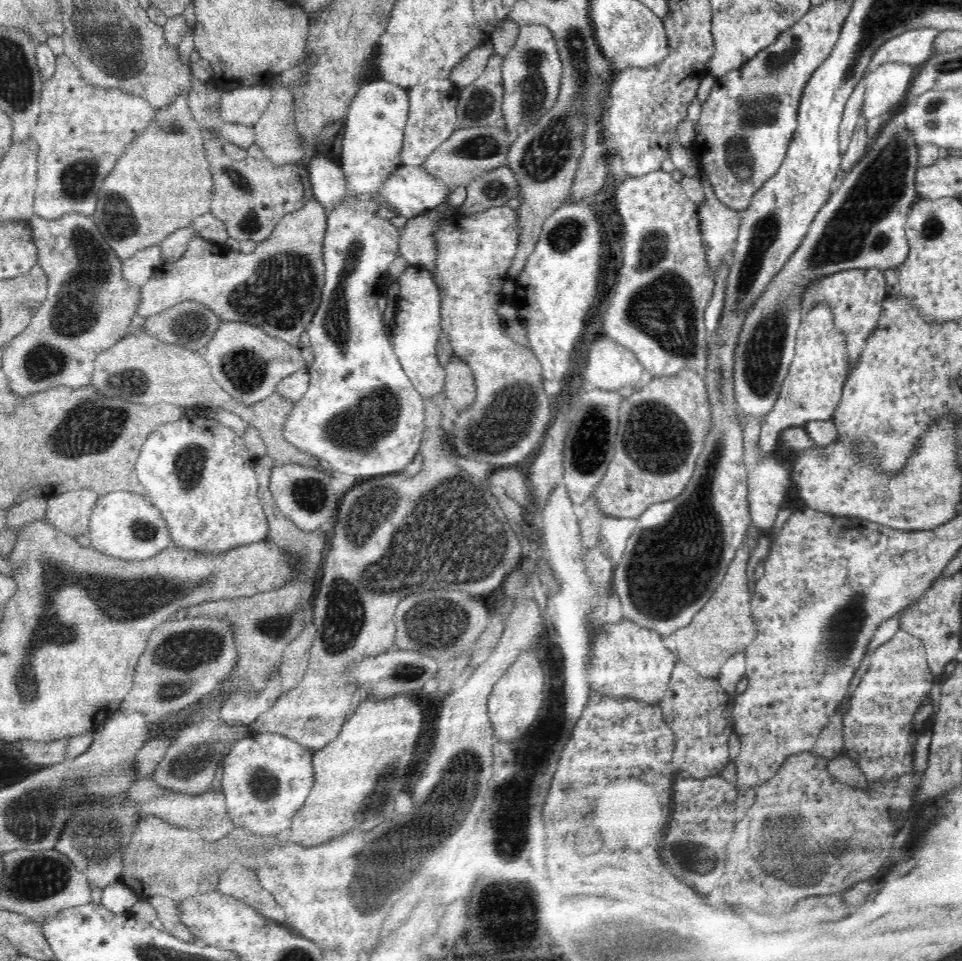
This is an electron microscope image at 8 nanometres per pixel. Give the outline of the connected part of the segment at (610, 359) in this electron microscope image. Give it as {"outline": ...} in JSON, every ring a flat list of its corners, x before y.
{"outline":[[607,336,594,342,587,354,586,372,582,374,585,382,590,382,586,387,612,392,634,386,645,369,638,356]]}

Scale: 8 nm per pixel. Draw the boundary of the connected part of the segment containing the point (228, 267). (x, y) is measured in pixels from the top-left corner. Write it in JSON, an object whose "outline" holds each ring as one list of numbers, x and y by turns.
{"outline":[[308,196,303,208,290,212,275,226,272,234,264,242,257,243,254,252,244,254,228,249,225,245,215,244,192,235,187,249,180,261,162,265,144,286,140,294,142,302,138,304,136,314,148,318,182,301,189,304,204,304,214,311,223,321,240,321,257,326,274,338,281,338,284,342,300,348,300,334,308,330,310,321,321,302,322,290,325,285,325,266,323,261,323,242,327,229,328,212,314,196]]}

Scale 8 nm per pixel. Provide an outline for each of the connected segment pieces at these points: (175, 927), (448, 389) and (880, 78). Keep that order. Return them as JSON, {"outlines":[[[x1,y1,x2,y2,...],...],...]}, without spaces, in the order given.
{"outlines":[[[156,895,145,900,157,910,157,918,162,929,172,936,182,939,186,942,195,942,194,935,186,928,186,925,180,921,180,913,178,913,178,901,171,898]],[[452,356,452,360,445,366,444,391,454,403,458,412,472,406,476,400,476,385,474,373,468,363,462,358]],[[885,62,866,76,862,114,866,122,880,117,907,96,914,65]]]}

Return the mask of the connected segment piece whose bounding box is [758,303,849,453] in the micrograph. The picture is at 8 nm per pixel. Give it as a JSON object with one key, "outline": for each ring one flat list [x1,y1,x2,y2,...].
{"outline":[[816,303,804,313,795,340,793,359,776,402,761,422,758,445,762,453,774,452,783,432,790,427,808,427,814,420,832,420,840,404,849,365,846,333,834,325,832,307,828,303]]}

